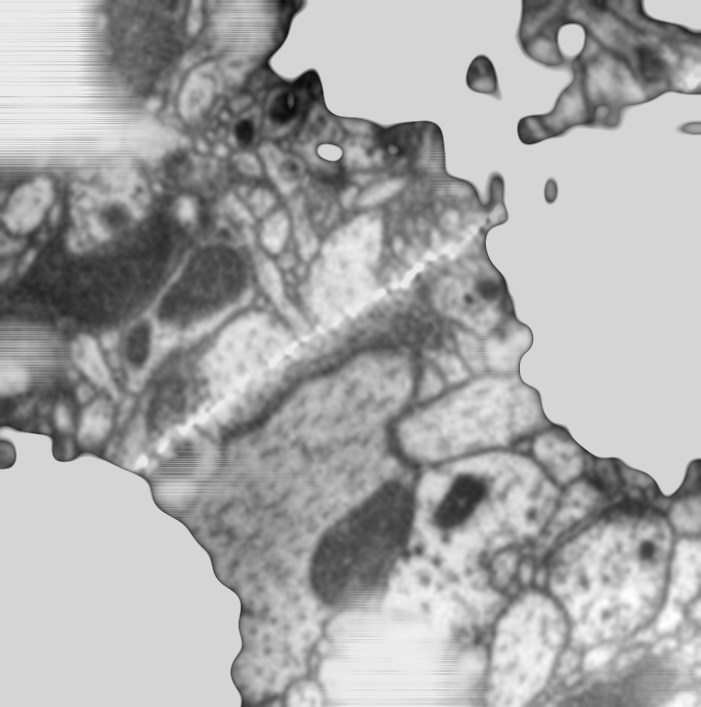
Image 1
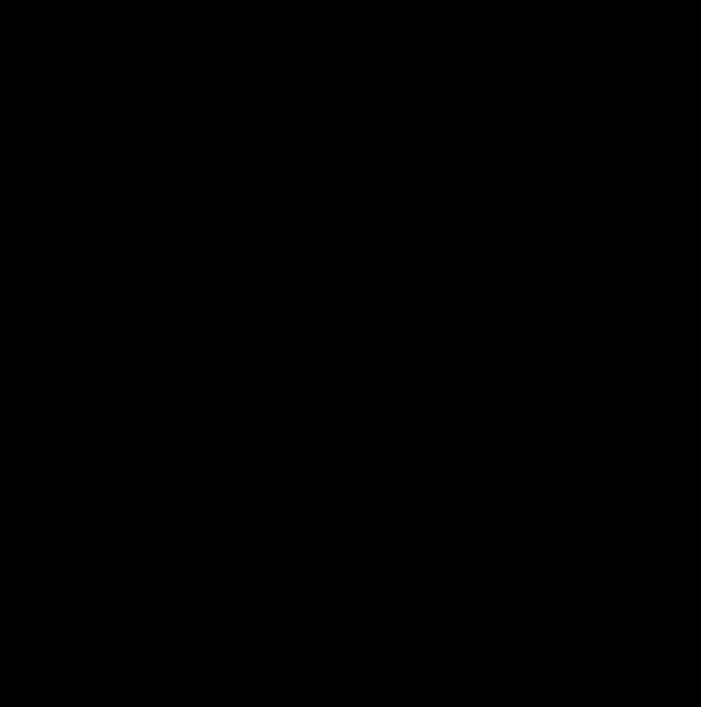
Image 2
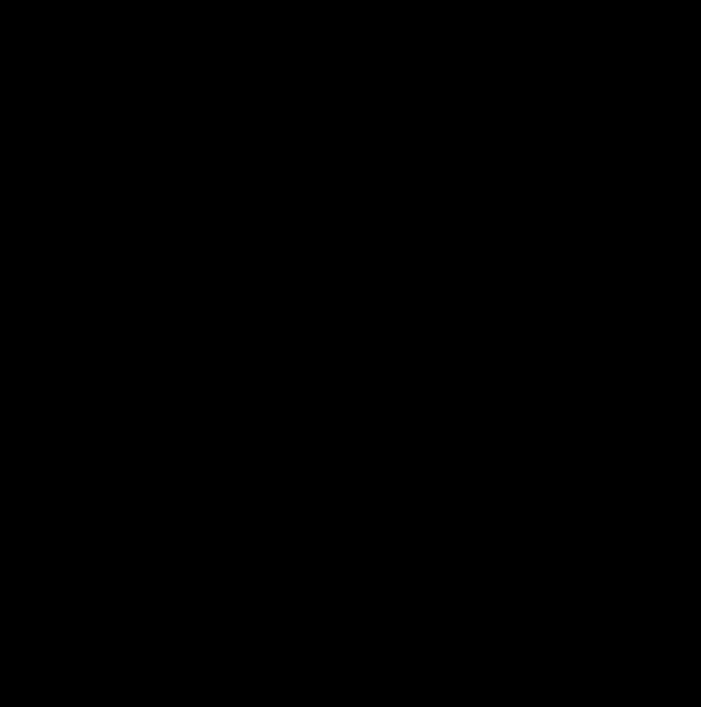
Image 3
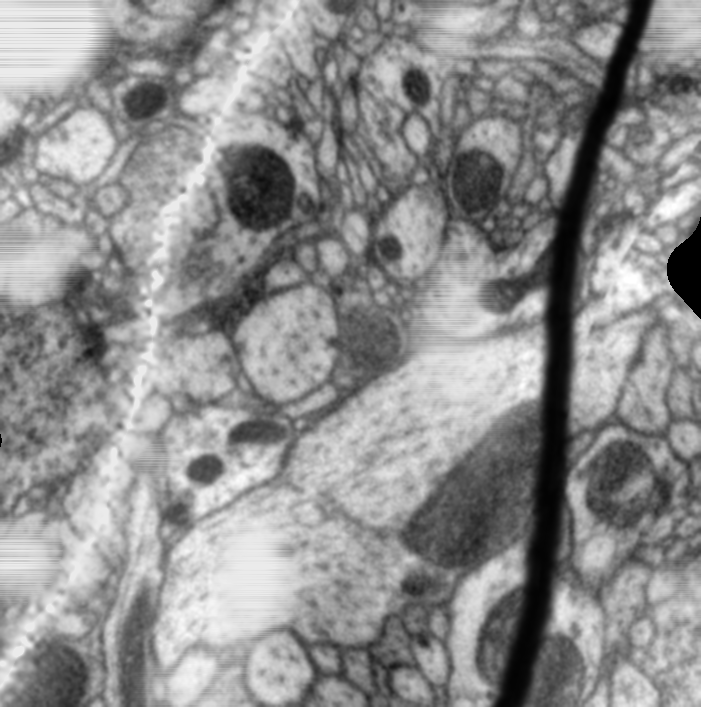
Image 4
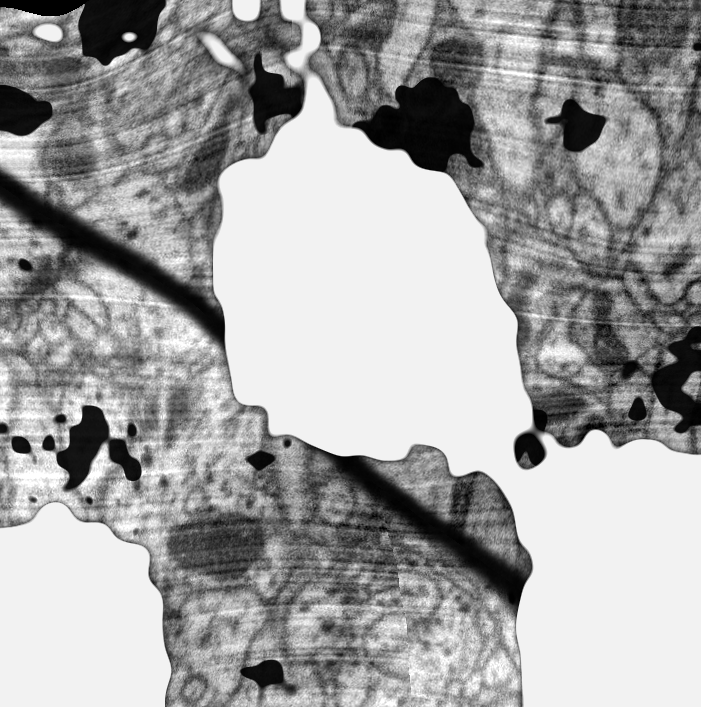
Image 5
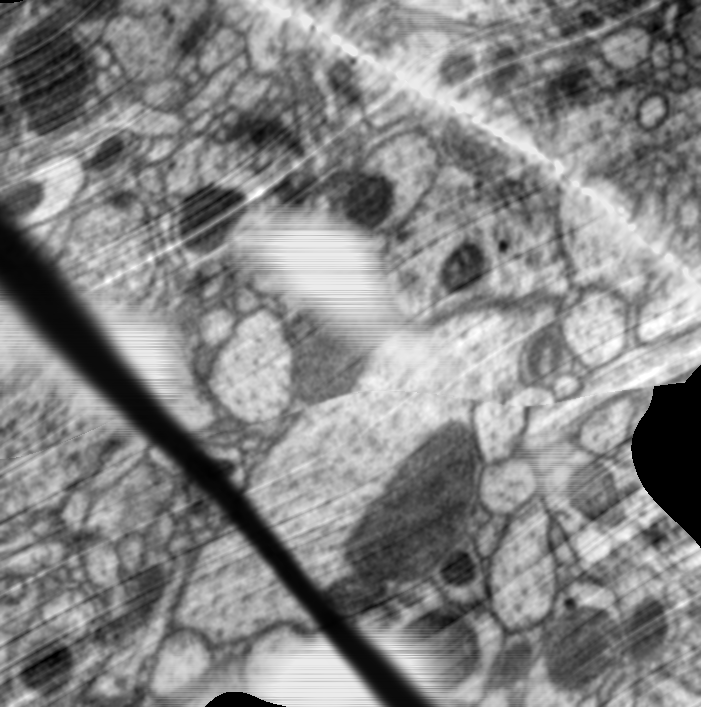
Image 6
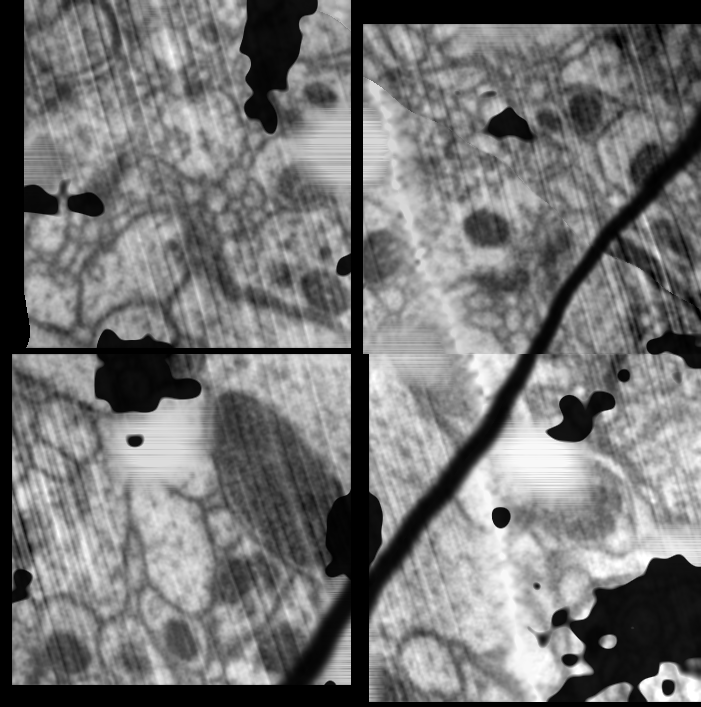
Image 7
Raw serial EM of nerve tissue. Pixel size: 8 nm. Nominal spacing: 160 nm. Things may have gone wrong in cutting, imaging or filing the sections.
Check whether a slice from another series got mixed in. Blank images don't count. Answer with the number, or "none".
5

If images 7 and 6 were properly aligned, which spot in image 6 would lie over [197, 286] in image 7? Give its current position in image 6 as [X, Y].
[562, 279]

